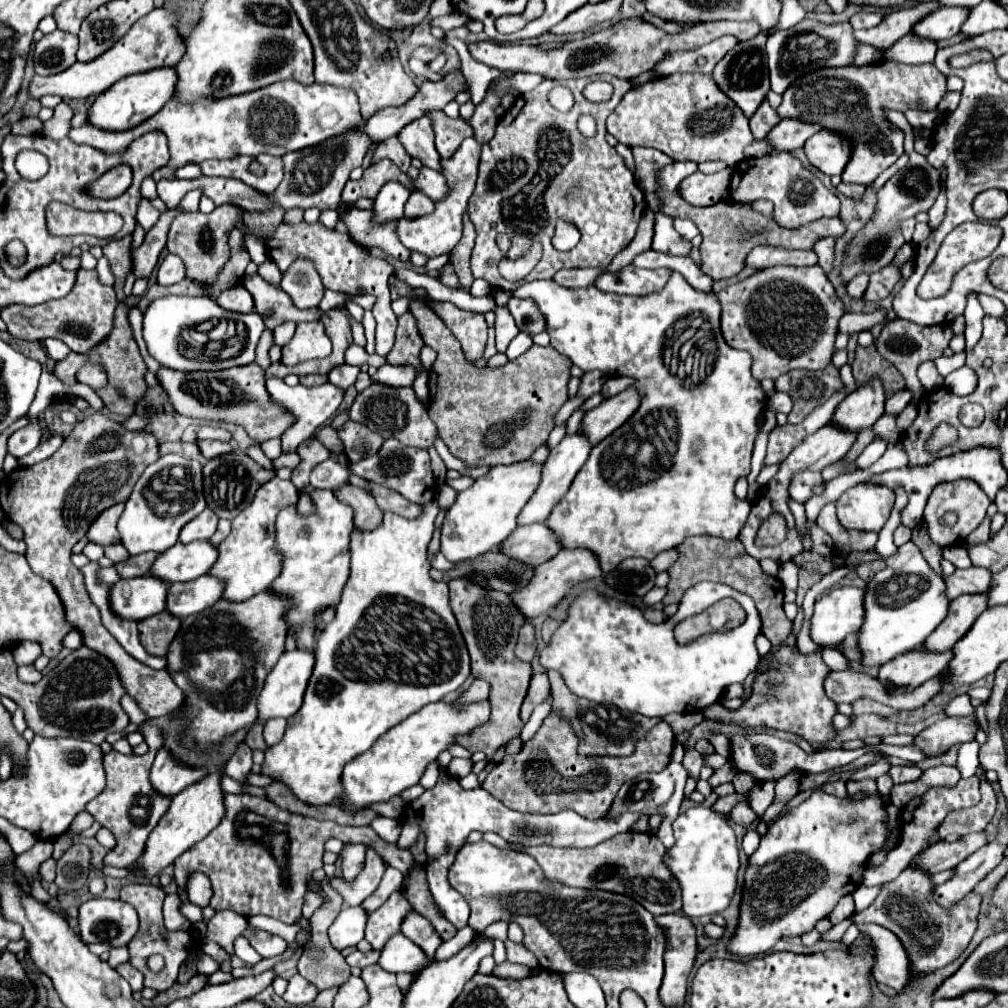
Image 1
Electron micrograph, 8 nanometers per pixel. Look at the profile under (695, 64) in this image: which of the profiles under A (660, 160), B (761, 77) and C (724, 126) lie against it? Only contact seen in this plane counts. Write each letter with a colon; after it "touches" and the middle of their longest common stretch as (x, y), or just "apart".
A: apart
B: touches (723, 56)
C: touches (684, 72)

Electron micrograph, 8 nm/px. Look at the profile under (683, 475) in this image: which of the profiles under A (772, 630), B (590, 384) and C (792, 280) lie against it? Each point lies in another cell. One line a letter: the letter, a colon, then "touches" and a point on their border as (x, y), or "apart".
A: touches (706, 535)
B: touches (597, 370)
C: touches (729, 344)

